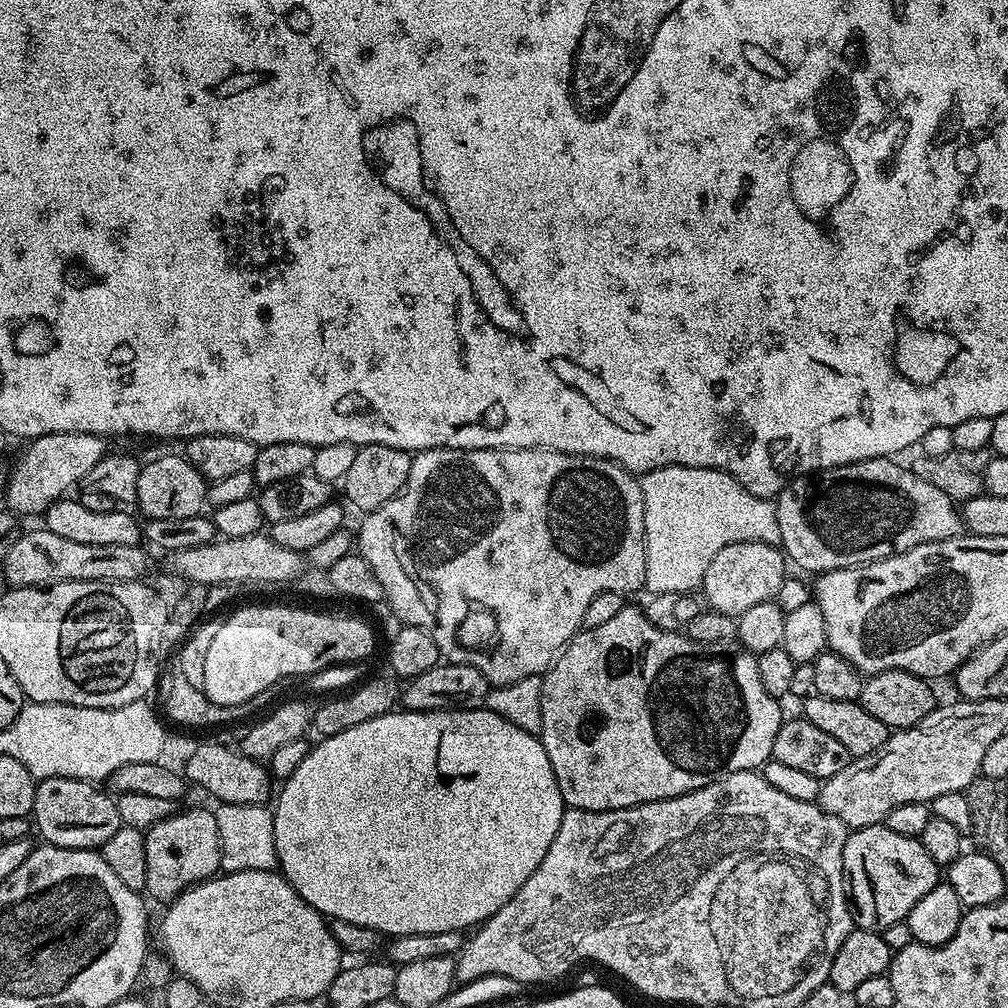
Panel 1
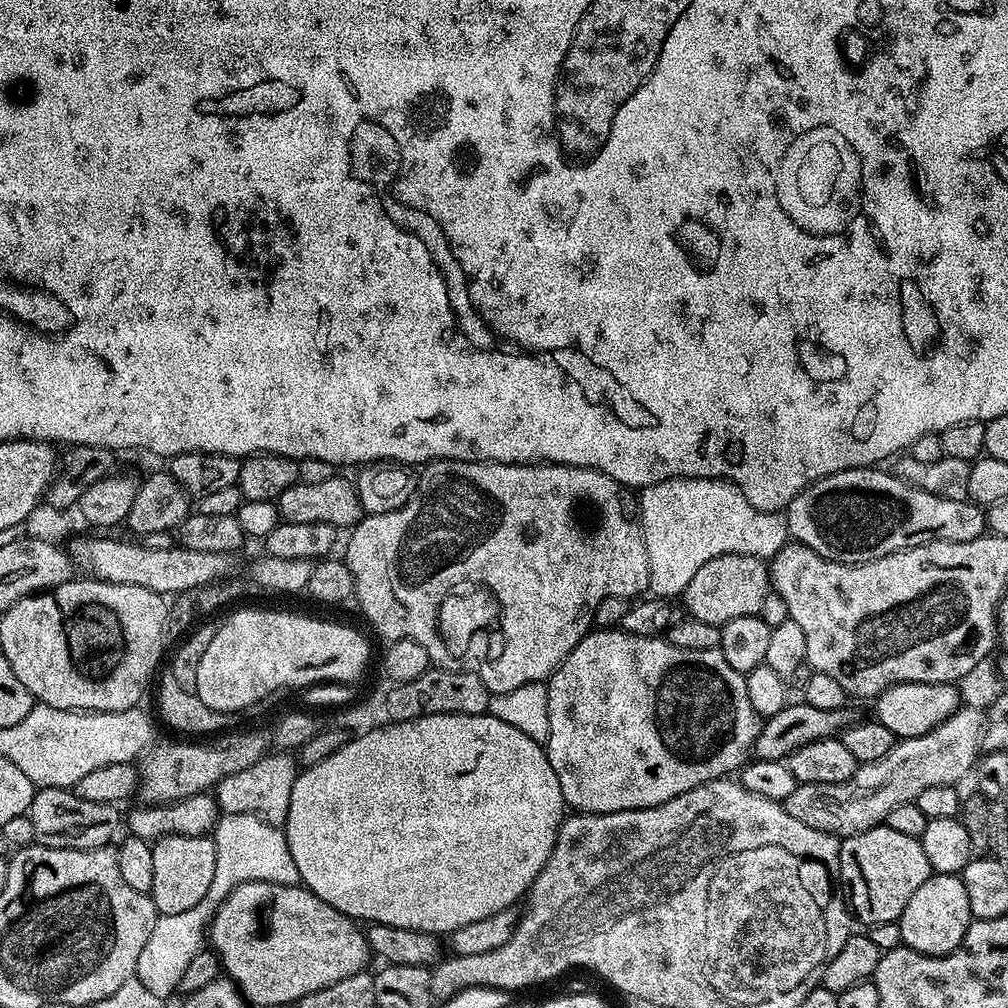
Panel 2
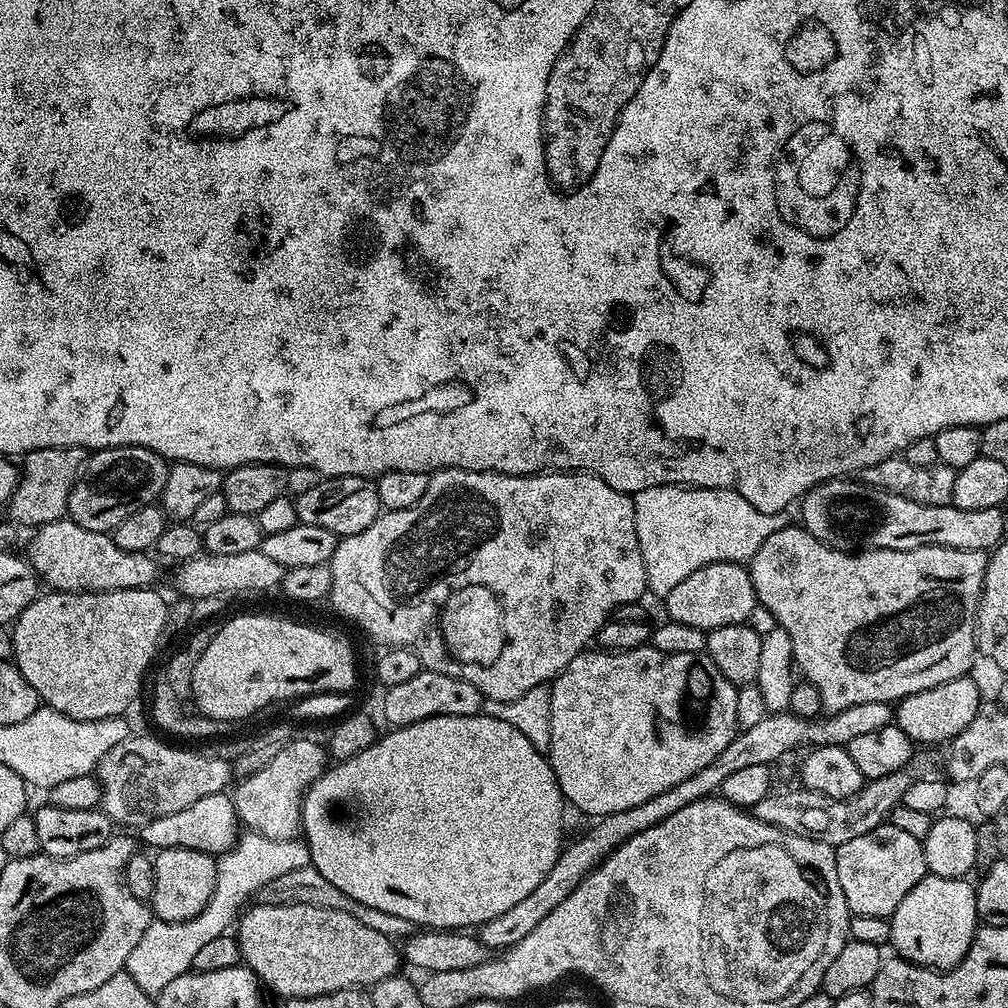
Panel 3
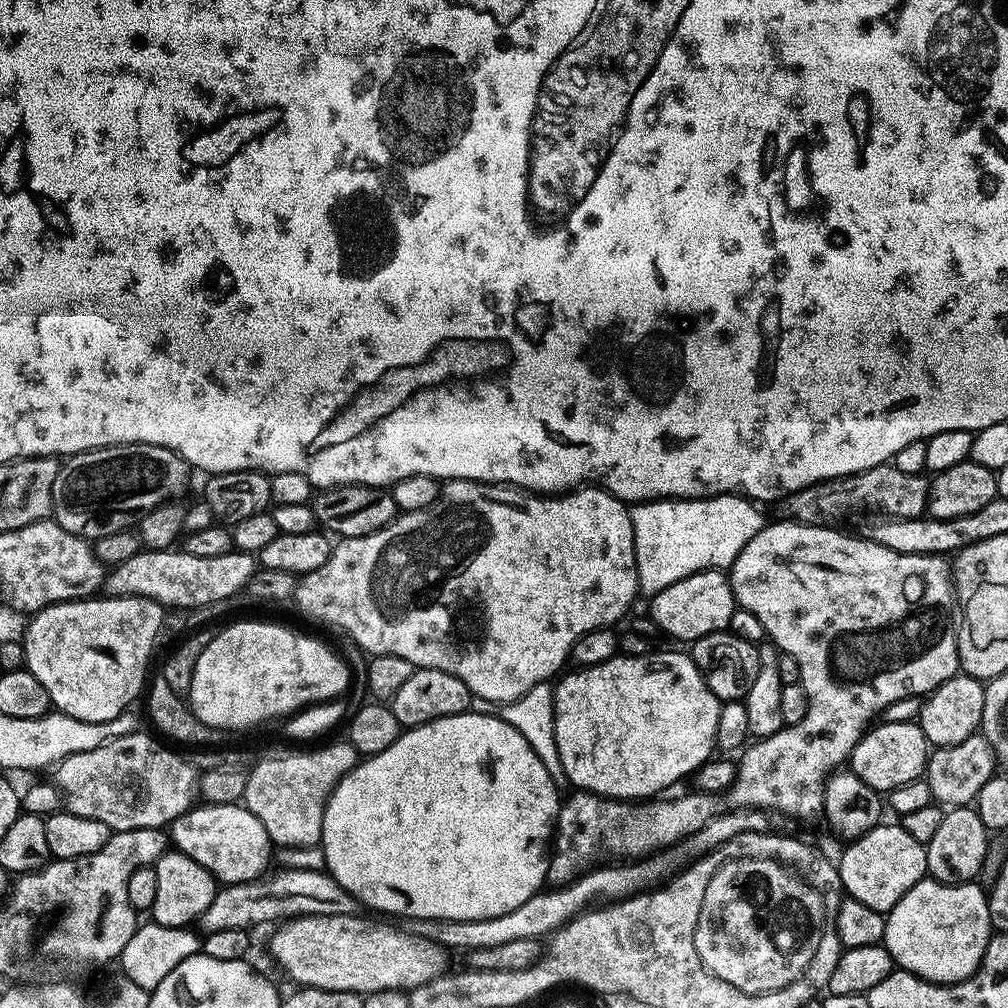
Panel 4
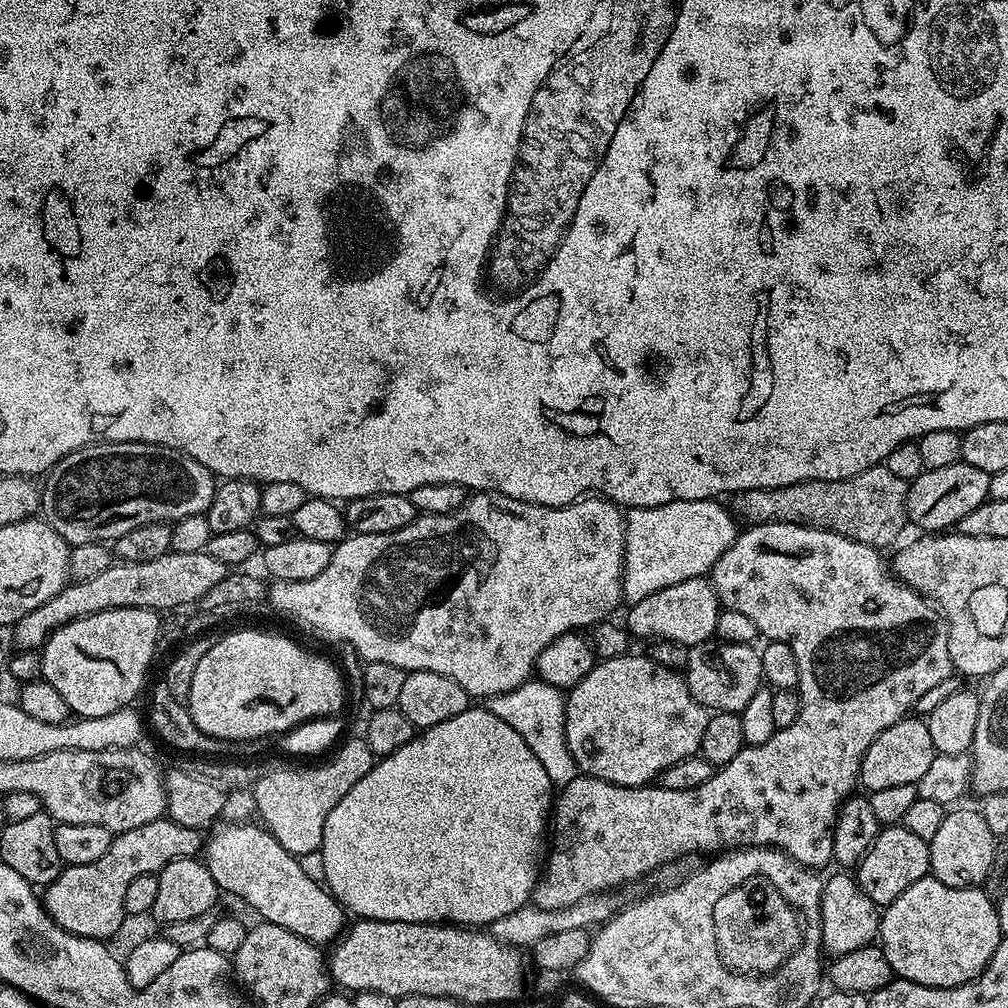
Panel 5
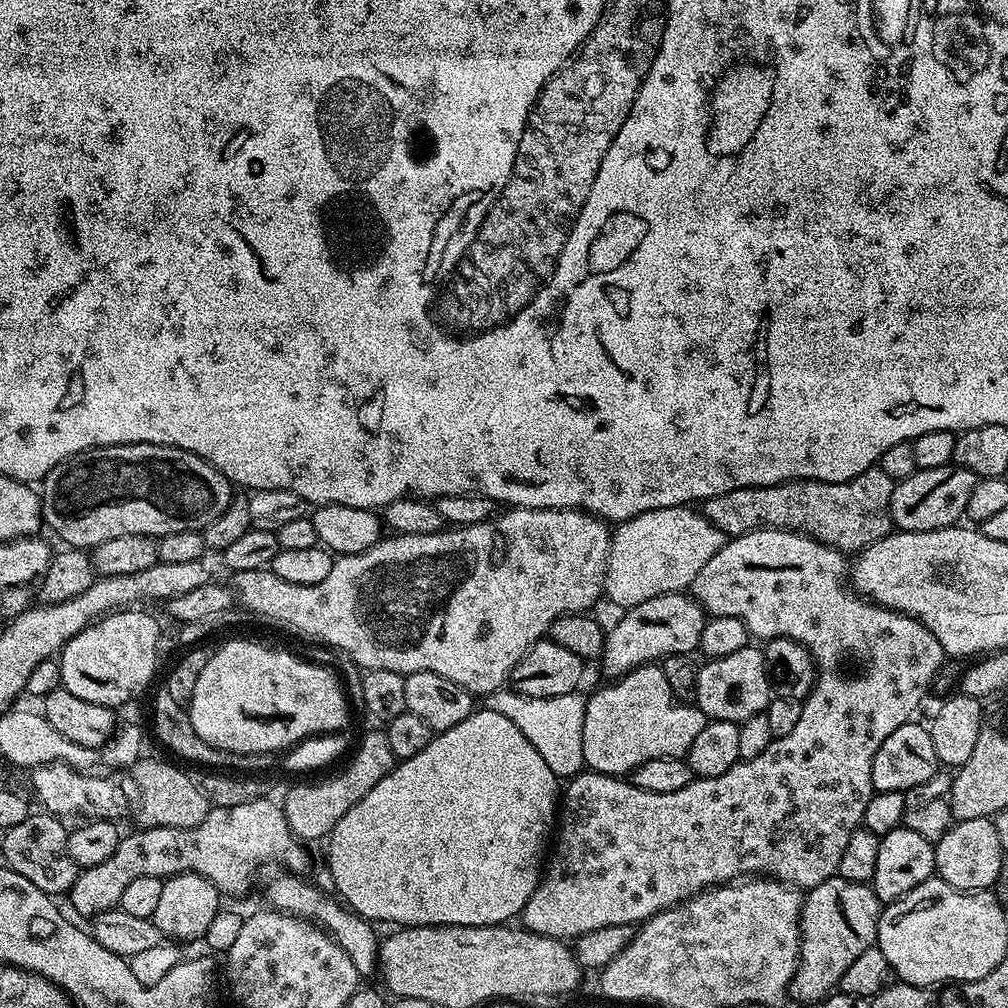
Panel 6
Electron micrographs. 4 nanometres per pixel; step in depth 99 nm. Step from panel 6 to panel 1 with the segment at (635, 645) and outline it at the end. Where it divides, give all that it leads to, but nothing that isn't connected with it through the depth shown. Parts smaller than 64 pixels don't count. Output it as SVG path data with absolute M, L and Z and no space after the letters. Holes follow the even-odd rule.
M734 542L734 546L725 546L714 554L704 575L702 595L705 605L713 612L735 618L746 614L750 606L758 606L758 602L775 601L778 586L786 579L784 564L786 557L775 544Z

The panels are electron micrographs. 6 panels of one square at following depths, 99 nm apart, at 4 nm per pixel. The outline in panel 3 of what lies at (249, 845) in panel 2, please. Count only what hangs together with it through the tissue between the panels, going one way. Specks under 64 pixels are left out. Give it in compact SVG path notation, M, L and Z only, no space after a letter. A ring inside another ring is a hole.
M247 830L241 831L230 850L221 852L216 862L216 885L214 894L210 894L210 902L206 902L206 910L186 922L166 922L153 919L146 926L146 934L142 934L138 946L130 950L130 958L126 971L149 994L158 994L174 982L182 974L192 968L194 958L205 944L213 938L225 935L228 928L233 927L240 906L248 896L259 893L267 884L289 874L292 870L311 865L307 843L303 839L279 840L266 838L266 834L258 834ZM240 908L240 909L239 909ZM237 911L237 912L236 912ZM233 919L233 920L232 920Z

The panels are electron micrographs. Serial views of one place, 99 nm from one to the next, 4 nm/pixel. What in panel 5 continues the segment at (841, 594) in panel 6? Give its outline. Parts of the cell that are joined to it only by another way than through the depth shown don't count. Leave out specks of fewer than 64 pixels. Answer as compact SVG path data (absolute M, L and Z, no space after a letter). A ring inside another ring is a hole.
M753 524L745 527L743 531L737 535L736 541L726 550L726 554L722 554L722 558L718 558L718 562L712 567L710 573L710 579L714 590L718 594L721 605L724 608L730 610L738 610L738 614L746 614L746 618L750 618L754 622L757 633L761 637L765 636L765 641L787 641L791 645L792 651L796 658L796 674L798 677L798 691L800 694L800 709L798 710L798 718L794 718L794 722L790 726L785 728L777 728L776 732L770 738L768 742L763 742L761 745L747 745L738 754L738 758L734 758L734 762L725 764L717 767L713 771L712 776L706 782L702 782L702 786L698 786L694 790L666 790L659 786L645 786L642 788L627 788L626 786L618 786L617 784L611 784L605 780L599 780L593 776L585 776L578 774L574 778L574 782L570 782L565 788L559 789L558 795L554 800L554 815L550 820L551 836L550 836L550 851L546 856L546 863L542 868L542 875L539 880L536 881L536 888L532 891L531 903L542 910L562 910L563 907L574 906L575 903L582 902L588 896L594 896L597 894L611 893L613 890L619 890L623 884L632 884L635 880L643 878L647 872L656 872L663 864L672 864L675 860L680 860L683 856L692 856L695 852L712 852L708 854L723 854L729 850L735 850L737 848L776 848L779 852L784 852L791 858L791 860L797 860L802 866L811 868L813 870L821 870L827 864L830 864L832 860L832 827L836 821L836 815L841 806L844 805L844 801L849 796L853 795L857 791L858 781L860 779L860 767L862 766L862 758L866 754L866 750L870 746L870 742L874 742L874 738L878 738L878 734L882 734L882 730L890 730L890 726L894 726L894 722L905 719L915 709L918 698L922 698L922 694L926 694L926 690L931 690L937 682L942 682L942 678L953 675L954 669L952 667L952 659L950 658L950 646L948 645L948 629L947 627L941 626L942 616L938 611L935 604L926 596L921 596L920 593L915 592L909 584L903 584L902 581L897 580L895 575L890 571L889 565L886 560L883 560L881 553L877 549L866 546L862 542L854 542L850 538L846 538L842 534L834 534L833 532L827 532L821 528L807 528L801 524Z

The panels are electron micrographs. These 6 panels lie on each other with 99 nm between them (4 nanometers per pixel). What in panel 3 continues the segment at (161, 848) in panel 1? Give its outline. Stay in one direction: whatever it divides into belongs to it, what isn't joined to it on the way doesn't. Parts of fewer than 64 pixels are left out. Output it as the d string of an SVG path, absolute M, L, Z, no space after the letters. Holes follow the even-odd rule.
M159 849L154 856L154 894L150 901L150 907L156 911L155 919L186 922L202 914L202 910L206 910L206 902L210 902L210 894L214 894L216 862L217 857L202 850Z

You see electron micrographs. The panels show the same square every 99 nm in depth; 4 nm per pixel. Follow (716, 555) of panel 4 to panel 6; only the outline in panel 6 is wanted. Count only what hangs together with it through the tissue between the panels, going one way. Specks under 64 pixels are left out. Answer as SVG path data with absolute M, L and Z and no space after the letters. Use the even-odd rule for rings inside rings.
M681 506L650 510L629 520L621 520L611 529L604 596L612 599L620 610L638 606L638 602L646 602L646 598L658 598L671 592L691 589L694 578L698 578L698 570L702 570L702 566L706 566L706 562L710 562L710 558L718 554L718 550L726 542L724 533L705 518L703 511L696 509L695 512L694 509L692 506Z

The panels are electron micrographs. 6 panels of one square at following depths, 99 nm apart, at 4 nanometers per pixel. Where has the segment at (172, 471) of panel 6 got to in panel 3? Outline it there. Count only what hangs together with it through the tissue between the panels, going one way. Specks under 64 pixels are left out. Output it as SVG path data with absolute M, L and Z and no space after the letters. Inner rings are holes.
M133 444L93 451L70 490L67 519L86 530L111 533L134 510L159 501L169 467L169 461L154 450Z

